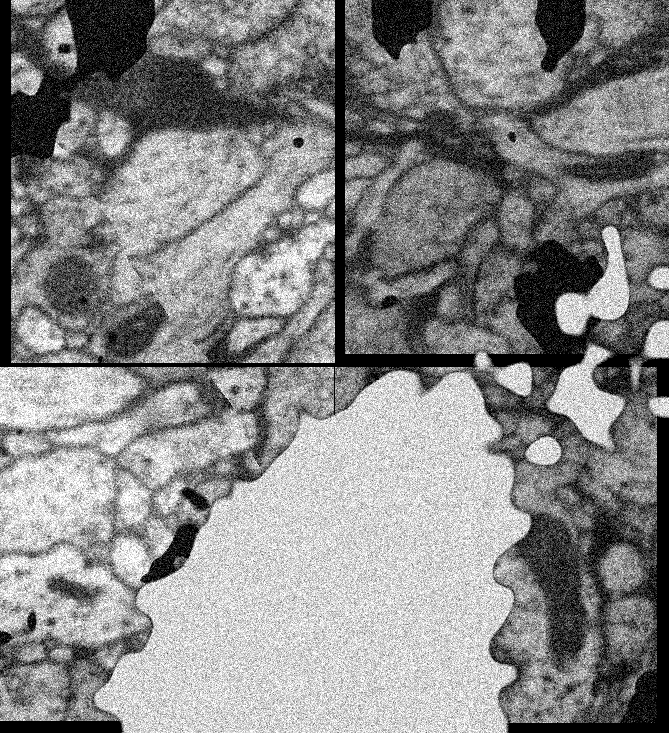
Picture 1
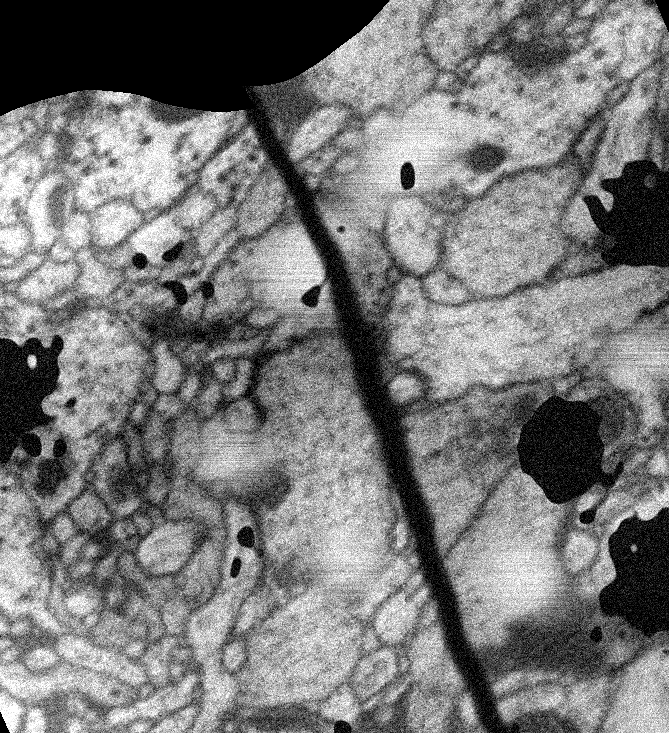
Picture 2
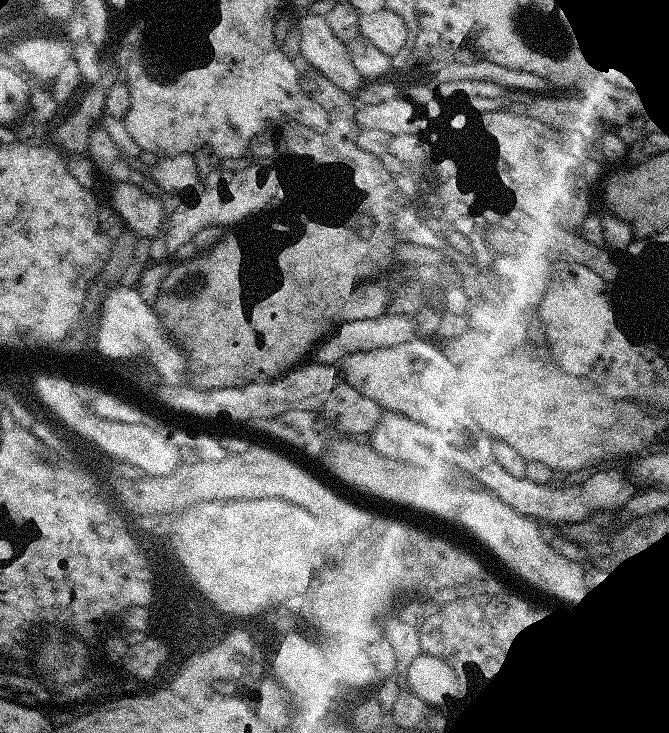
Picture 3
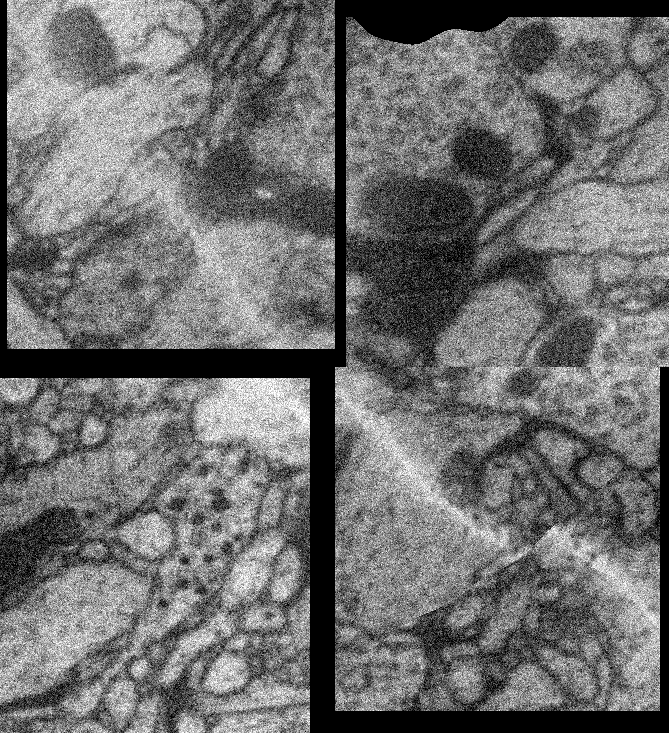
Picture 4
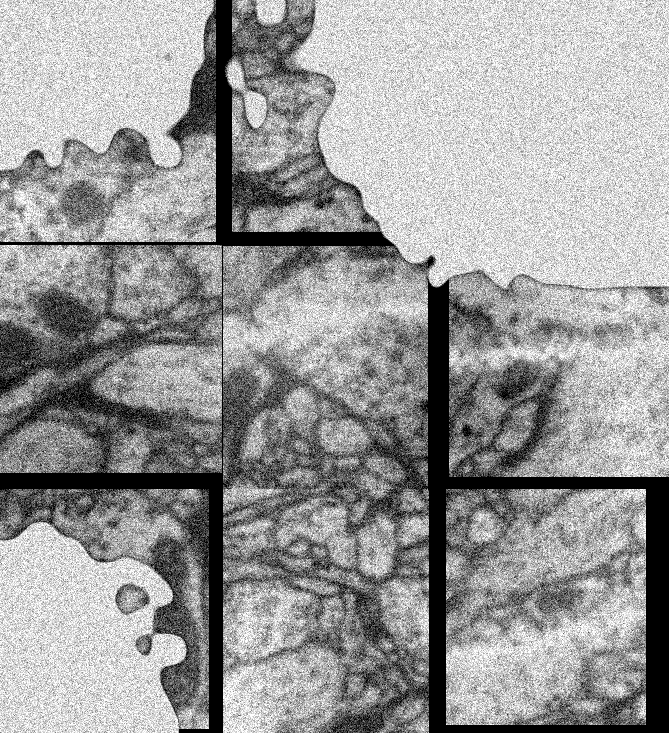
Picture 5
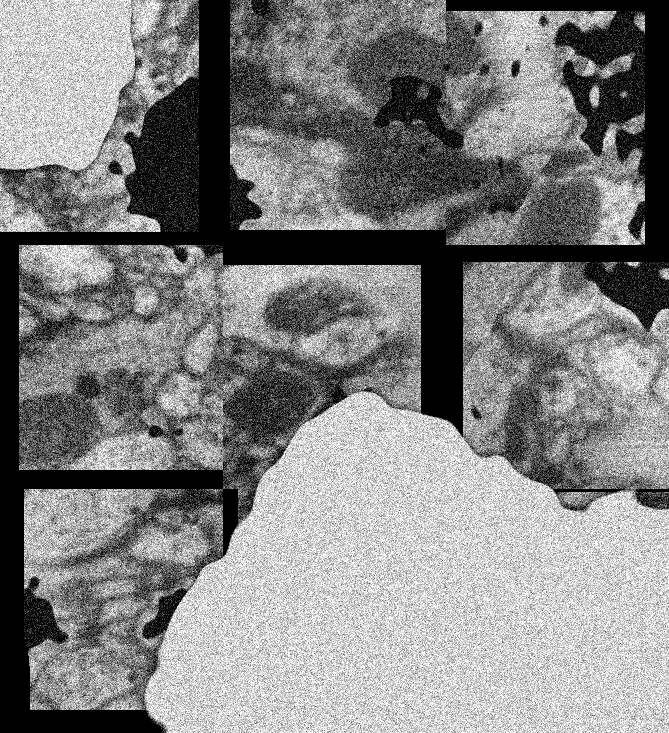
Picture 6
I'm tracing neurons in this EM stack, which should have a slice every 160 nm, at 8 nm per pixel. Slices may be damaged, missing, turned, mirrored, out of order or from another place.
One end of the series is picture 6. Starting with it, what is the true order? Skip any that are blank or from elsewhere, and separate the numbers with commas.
6, 4, 5, 3, 1, 2

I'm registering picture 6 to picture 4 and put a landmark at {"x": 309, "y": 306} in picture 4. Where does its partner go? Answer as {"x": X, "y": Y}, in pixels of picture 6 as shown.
{"x": 329, "y": 215}

